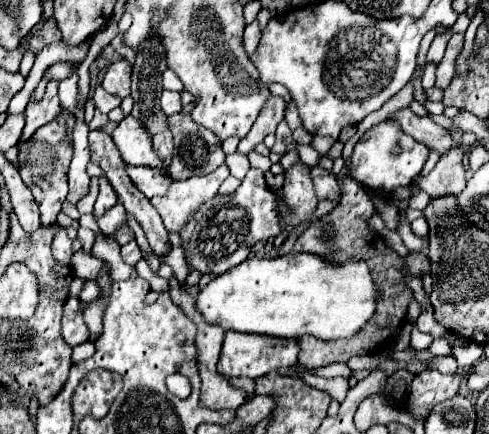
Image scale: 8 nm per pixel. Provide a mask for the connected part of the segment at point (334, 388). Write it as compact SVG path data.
M297 373L302 377L303 381L311 387L323 390L330 394L330 396L336 399L338 402L343 402L346 394L349 390L348 380L345 378L322 378L311 375L309 373Z

